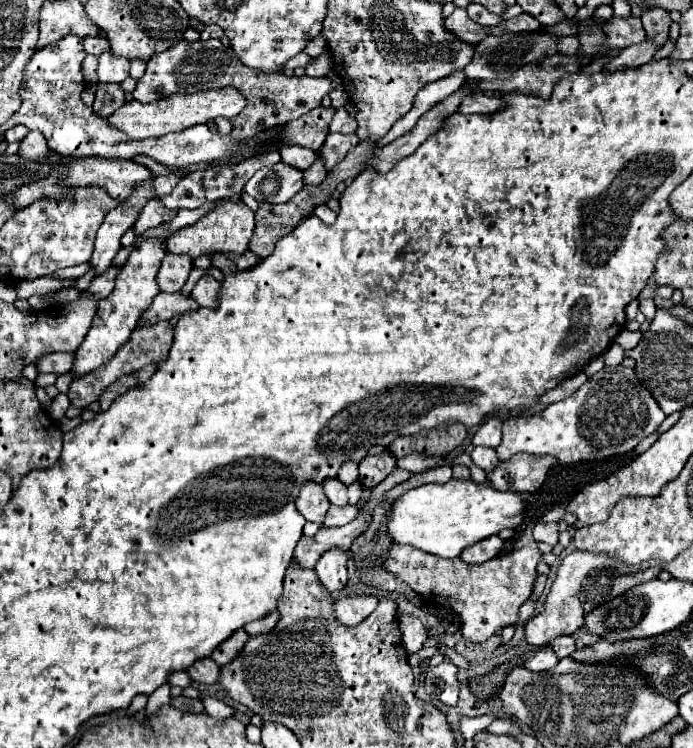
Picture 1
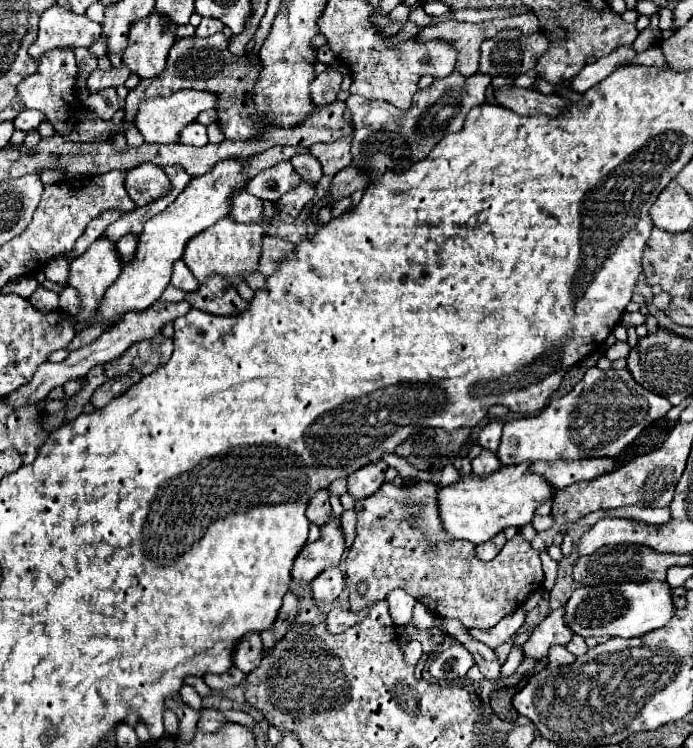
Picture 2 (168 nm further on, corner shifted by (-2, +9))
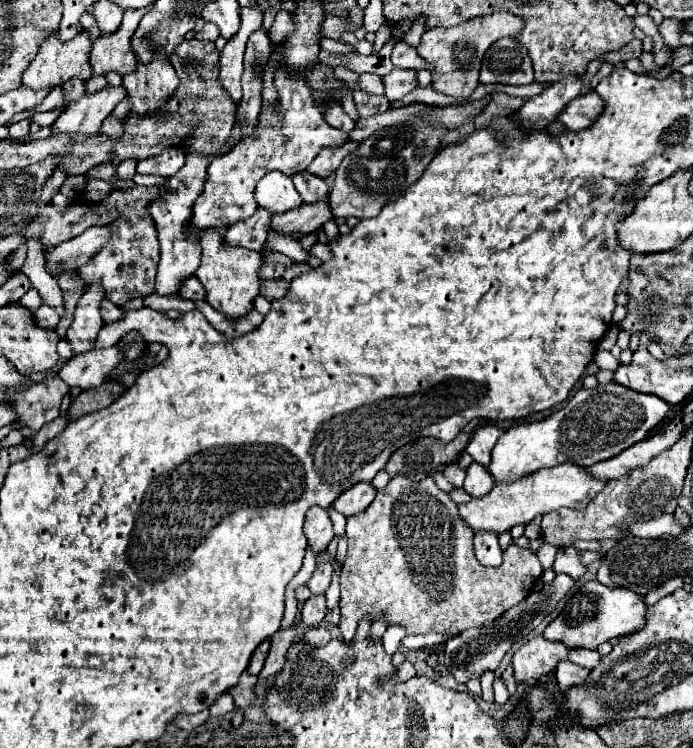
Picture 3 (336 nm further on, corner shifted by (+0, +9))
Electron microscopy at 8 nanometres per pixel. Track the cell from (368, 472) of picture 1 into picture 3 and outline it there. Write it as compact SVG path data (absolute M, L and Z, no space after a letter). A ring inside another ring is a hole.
M359 483L353 485L351 489L347 489L347 493L341 493L337 497L337 501L333 503L333 509L339 511L345 517L353 517L359 515L367 509L367 505L375 499L375 487L369 483Z

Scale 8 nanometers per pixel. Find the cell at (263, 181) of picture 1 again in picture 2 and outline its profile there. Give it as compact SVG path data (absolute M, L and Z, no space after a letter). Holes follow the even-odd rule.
M281 161L269 169L263 169L259 175L255 175L247 183L247 191L259 199L277 201L299 183L301 183L301 177L297 177L297 171L293 169L293 165L289 161Z

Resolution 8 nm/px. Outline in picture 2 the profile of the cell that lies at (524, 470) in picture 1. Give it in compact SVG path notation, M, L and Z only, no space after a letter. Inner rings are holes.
M575 459L575 461L535 461L531 463L531 473L545 477L555 491L579 481L591 481L603 473L613 471L613 459Z

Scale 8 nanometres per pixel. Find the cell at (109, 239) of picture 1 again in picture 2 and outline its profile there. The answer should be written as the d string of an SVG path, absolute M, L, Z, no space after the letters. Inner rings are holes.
M103 235L91 243L91 247L69 263L67 285L75 287L81 295L83 311L77 315L77 321L93 317L101 295L117 275L121 273L121 263L117 261L117 243L107 241Z

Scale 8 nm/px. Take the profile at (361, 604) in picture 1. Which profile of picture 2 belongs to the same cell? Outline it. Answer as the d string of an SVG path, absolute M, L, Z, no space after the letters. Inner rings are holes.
M367 605L361 613L353 613L351 609L341 609L341 607L333 607L327 615L327 629L331 633L343 633L345 629L357 625L359 621L363 621L369 615L369 609L373 605Z

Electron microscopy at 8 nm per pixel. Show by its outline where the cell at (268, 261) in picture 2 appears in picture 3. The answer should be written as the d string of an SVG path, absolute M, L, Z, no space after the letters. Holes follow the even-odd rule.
M293 263L293 265L285 271L283 279L293 281L295 277L299 277L299 275L303 275L303 273L309 273L309 271L311 271L311 265L305 265L305 263Z

